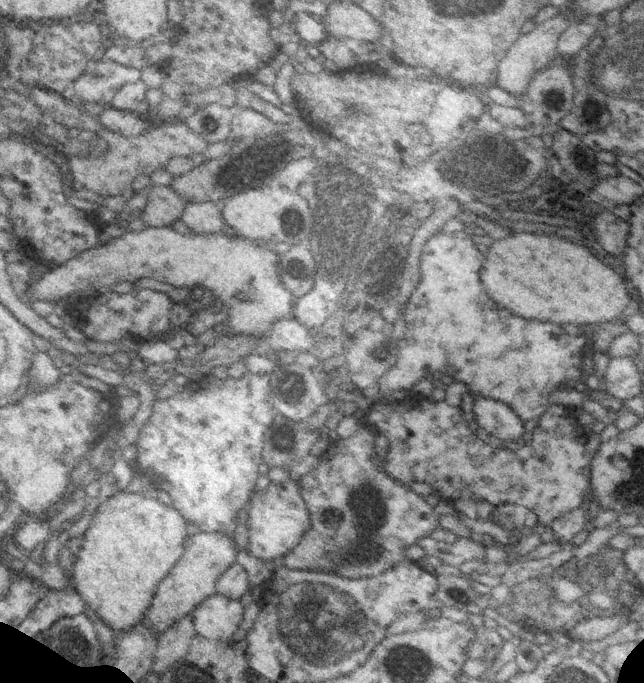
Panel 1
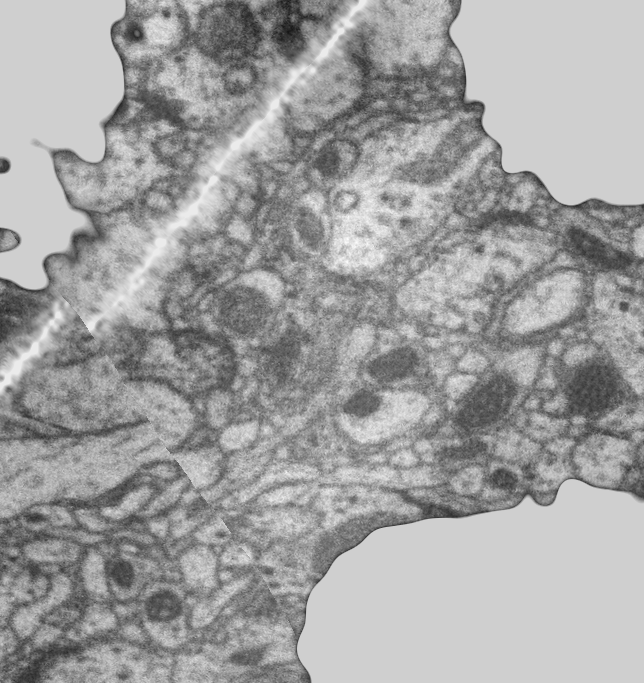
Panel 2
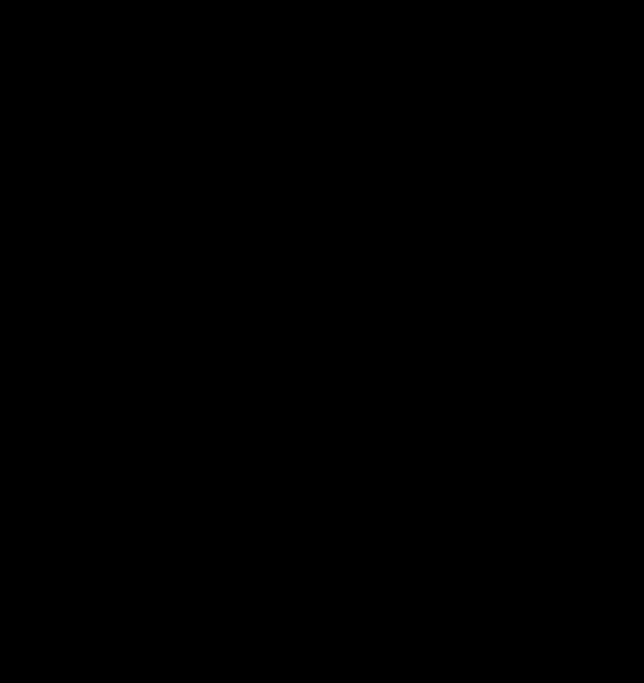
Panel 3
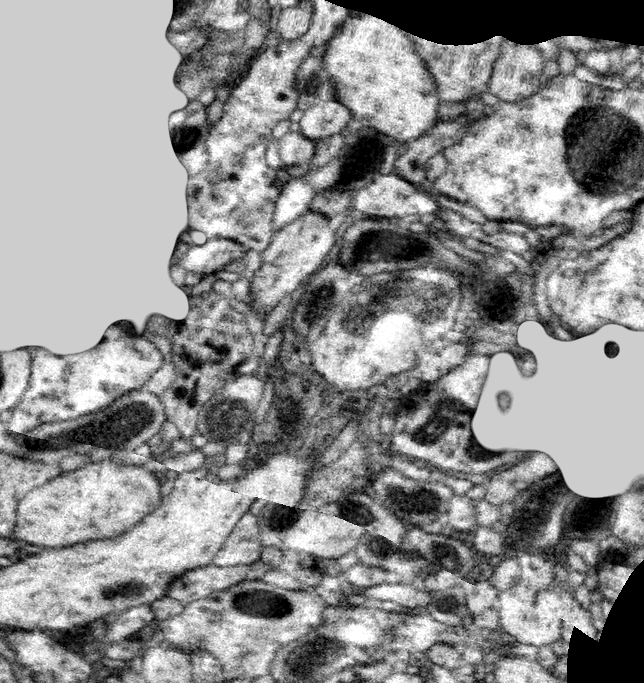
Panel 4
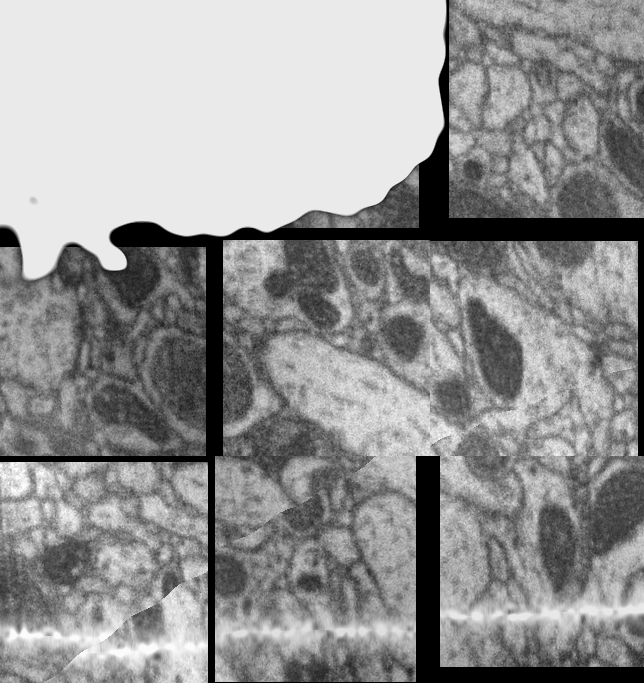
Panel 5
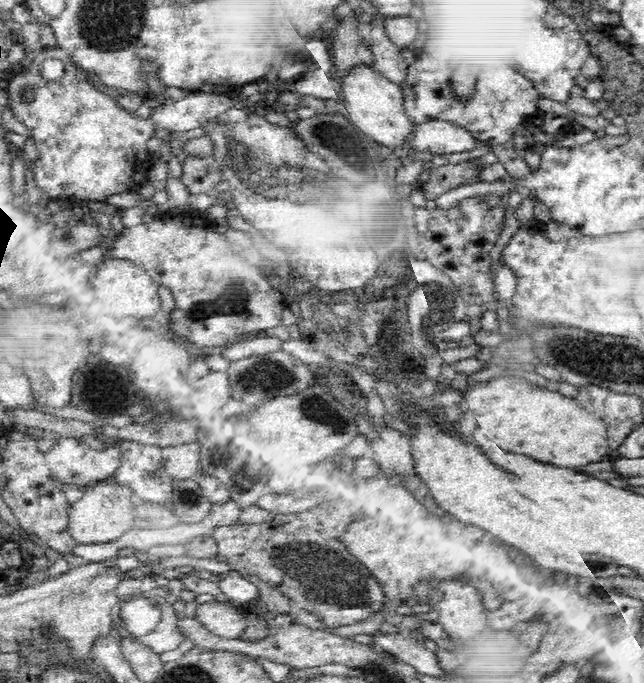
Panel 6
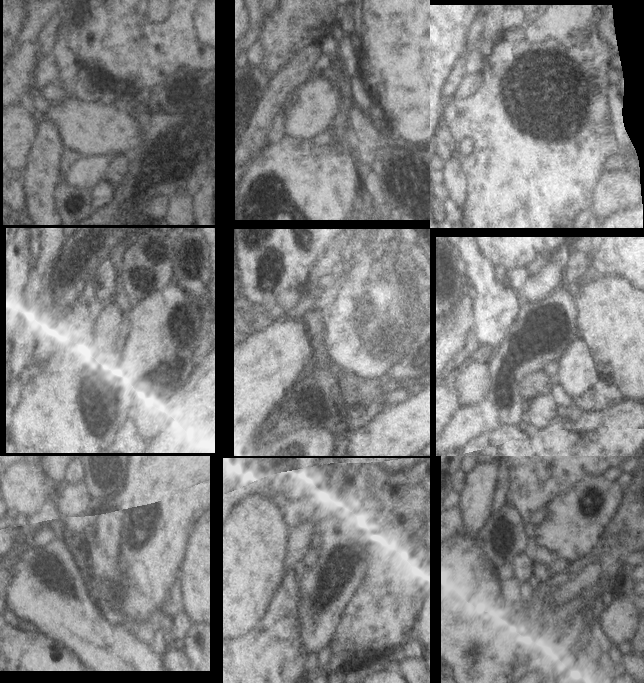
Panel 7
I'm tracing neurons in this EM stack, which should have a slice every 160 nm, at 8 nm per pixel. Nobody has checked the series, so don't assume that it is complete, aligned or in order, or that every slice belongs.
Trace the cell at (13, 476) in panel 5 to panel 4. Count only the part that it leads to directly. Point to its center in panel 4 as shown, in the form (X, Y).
(325, 118)

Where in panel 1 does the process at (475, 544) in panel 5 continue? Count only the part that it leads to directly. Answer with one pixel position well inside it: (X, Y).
(543, 276)

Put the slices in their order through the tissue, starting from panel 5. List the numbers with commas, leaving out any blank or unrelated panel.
5, 7, 4, 6, 2, 1

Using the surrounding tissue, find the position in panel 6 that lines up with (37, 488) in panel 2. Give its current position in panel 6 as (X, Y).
(589, 533)

